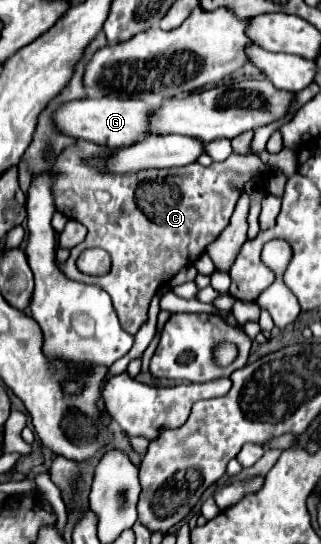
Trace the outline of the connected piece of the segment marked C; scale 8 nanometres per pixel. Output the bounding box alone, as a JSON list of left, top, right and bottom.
[51,140,287,336]

